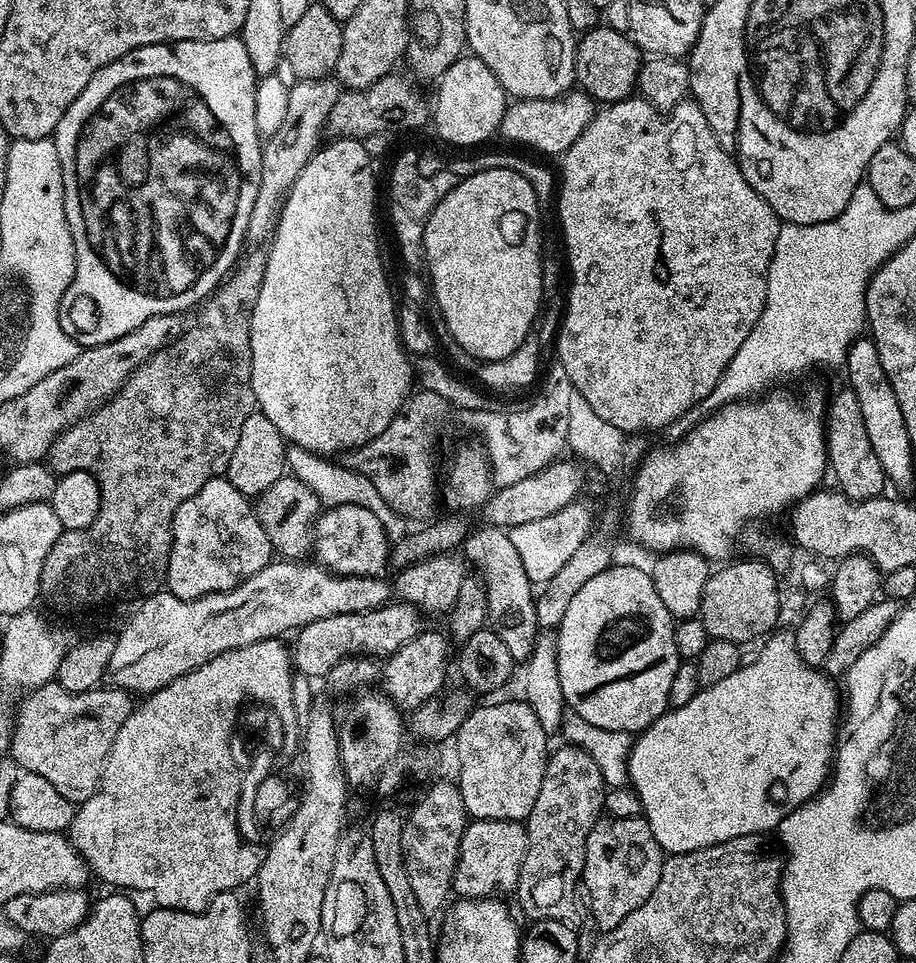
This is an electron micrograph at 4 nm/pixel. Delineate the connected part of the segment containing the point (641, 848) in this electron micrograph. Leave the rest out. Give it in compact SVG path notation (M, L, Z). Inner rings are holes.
M601 818L590 830L584 847L583 891L588 891L588 904L596 919L597 929L618 926L626 914L634 914L658 886L666 853L654 838L648 821L643 818L613 820Z

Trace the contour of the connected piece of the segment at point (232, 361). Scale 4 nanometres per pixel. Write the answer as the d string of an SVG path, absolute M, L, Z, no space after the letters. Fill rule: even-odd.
M256 246L253 252L245 251L237 259L234 267L229 271L226 279L215 292L211 293L203 301L200 313L192 325L185 327L180 335L172 343L167 344L162 351L154 353L142 366L138 366L132 377L127 380L124 387L112 397L106 404L100 405L94 412L88 413L76 424L71 424L60 439L50 446L46 463L53 472L63 474L66 472L85 472L90 474L98 482L100 491L100 505L98 506L98 518L90 522L82 530L65 530L61 532L58 542L50 546L50 554L46 554L46 562L42 566L42 578L40 579L40 596L52 608L60 612L76 612L79 608L96 608L99 604L112 604L115 600L132 600L153 596L155 592L165 587L168 579L168 559L170 558L170 546L172 545L172 516L206 482L223 477L230 466L230 457L234 454L234 445L238 443L238 434L242 431L242 422L256 408L256 395L252 389L252 347L250 346L250 330L252 329L252 311L258 302L258 290L262 290L262 278L266 278L266 262L268 253L263 247Z

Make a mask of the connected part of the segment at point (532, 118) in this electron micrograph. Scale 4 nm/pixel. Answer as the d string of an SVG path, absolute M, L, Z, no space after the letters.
M569 90L553 100L513 99L504 111L500 123L499 135L513 140L516 144L525 144L536 152L545 152L548 156L559 157L567 152L574 142L578 142L578 134L586 130L594 115L594 101L583 90Z

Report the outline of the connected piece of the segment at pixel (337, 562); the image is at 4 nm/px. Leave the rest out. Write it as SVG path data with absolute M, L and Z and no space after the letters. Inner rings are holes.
M338 506L337 508L325 507L316 518L316 527L312 537L311 551L316 552L315 563L321 568L335 572L337 576L374 576L379 577L380 572L390 564L390 541L382 522L370 514L370 510L362 510L362 506Z

